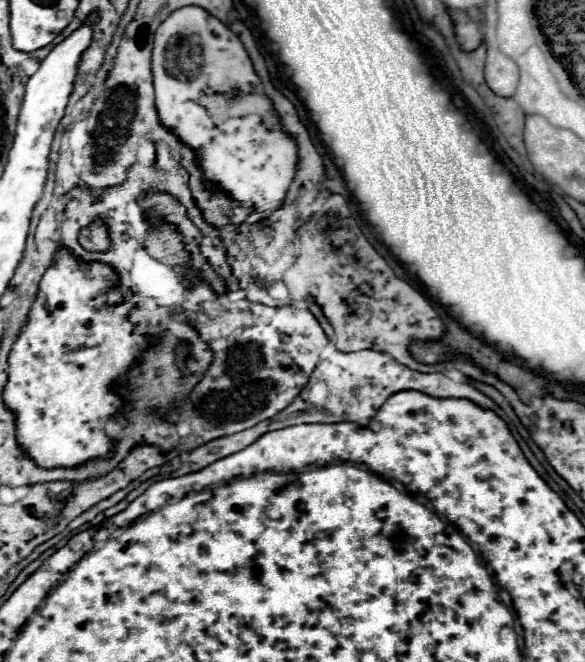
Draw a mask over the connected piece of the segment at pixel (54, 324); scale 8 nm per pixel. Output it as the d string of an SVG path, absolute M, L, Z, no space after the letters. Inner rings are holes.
M59 249L55 255L55 265L47 269L47 273L43 275L41 283L39 283L39 293L35 303L31 305L31 311L27 315L27 323L21 329L21 335L17 337L17 341L13 343L11 349L11 357L9 357L9 379L7 379L7 387L5 387L5 401L7 407L17 411L17 439L19 443L25 447L25 451L29 453L29 457L33 457L41 467L71 467L71 465L79 465L87 459L93 457L109 457L111 451L111 441L105 435L105 423L107 417L115 413L115 409L119 407L119 399L117 394L111 391L110 387L113 383L121 382L121 373L130 367L130 370L136 367L143 360L145 352L157 343L158 336L145 335L138 336L131 333L131 323L129 323L129 295L125 297L125 303L117 305L117 307L109 307L107 305L107 289L115 283L115 273L101 265L101 263L81 263L77 257L73 257L69 251ZM101 301L101 309L95 309L95 303Z

